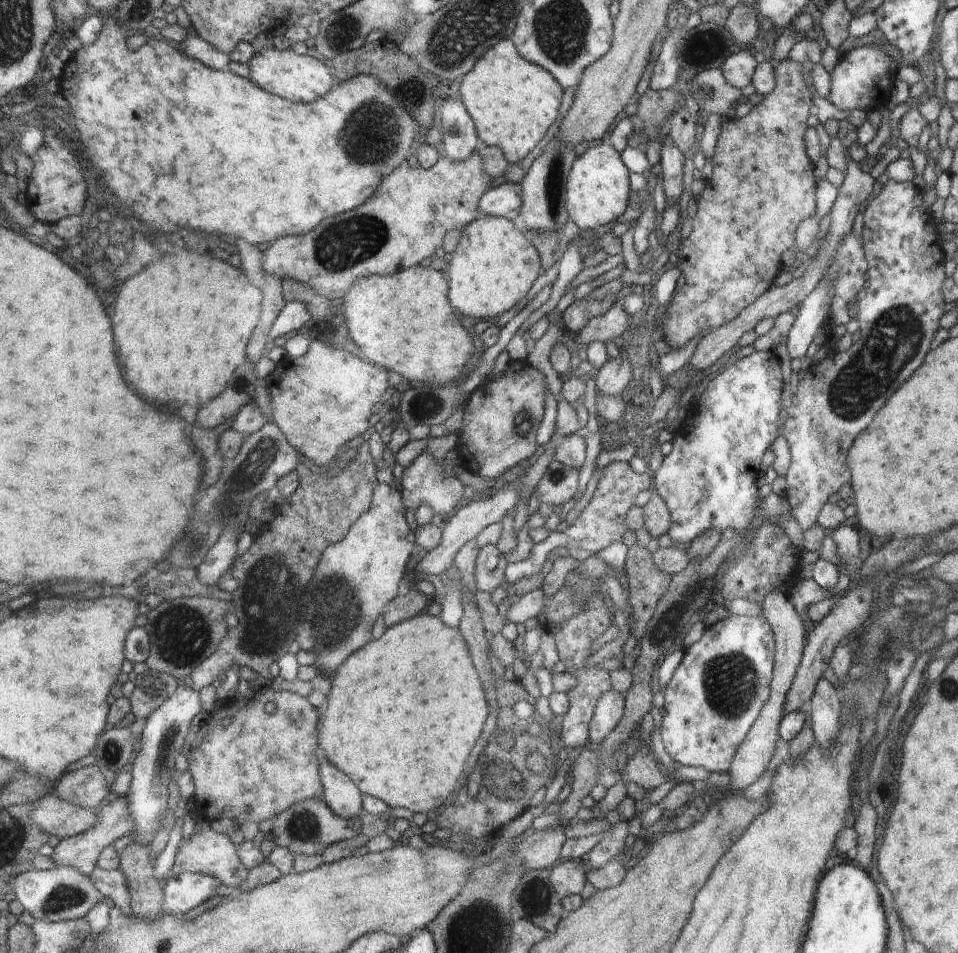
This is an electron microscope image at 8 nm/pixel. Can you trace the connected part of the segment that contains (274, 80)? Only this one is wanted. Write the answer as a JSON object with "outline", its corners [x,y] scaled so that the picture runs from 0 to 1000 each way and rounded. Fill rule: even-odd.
{"outline":[[[276,50],[265,57],[259,65],[261,80],[263,86],[267,90],[275,91],[280,99],[301,104],[303,107],[323,108],[329,106],[330,103],[337,102],[347,92],[347,80],[342,76],[342,71],[332,65],[330,61],[323,58],[311,59],[311,57],[302,51],[290,52],[288,50]]]}

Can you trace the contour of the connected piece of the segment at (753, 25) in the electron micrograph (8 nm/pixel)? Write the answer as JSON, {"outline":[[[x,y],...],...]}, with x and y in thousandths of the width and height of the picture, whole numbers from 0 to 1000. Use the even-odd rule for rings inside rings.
{"outline":[[[770,4],[763,8],[757,28],[770,46],[782,48],[793,35],[793,17],[787,5]]]}

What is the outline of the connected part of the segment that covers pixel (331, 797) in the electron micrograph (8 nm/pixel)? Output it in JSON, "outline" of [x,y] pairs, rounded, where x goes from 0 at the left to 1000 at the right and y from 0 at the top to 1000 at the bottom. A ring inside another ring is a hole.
{"outline":[[[335,794],[335,814],[337,816],[338,837],[343,847],[355,858],[372,858],[376,852],[376,831],[371,821],[351,804]]]}

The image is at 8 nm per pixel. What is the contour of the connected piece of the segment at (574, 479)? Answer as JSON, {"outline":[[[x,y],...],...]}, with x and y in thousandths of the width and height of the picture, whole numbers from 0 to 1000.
{"outline":[[[577,483],[572,489],[572,495],[558,512],[563,529],[578,531],[591,529],[603,514],[605,491],[593,491],[586,485]]]}

